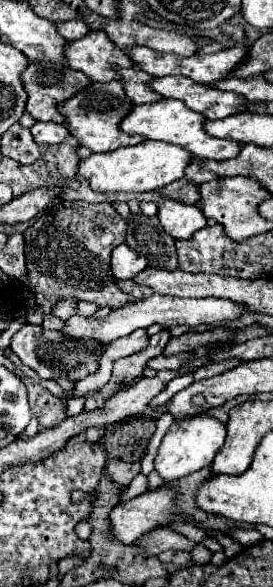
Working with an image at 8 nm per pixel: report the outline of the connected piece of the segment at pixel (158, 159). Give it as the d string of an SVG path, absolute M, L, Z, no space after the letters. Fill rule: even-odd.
M140 142L136 146L118 148L114 152L106 154L92 154L86 160L80 160L78 170L84 178L90 180L92 190L96 192L150 192L160 190L174 180L180 180L184 176L186 166L190 164L192 154L180 146L168 144L168 142Z

